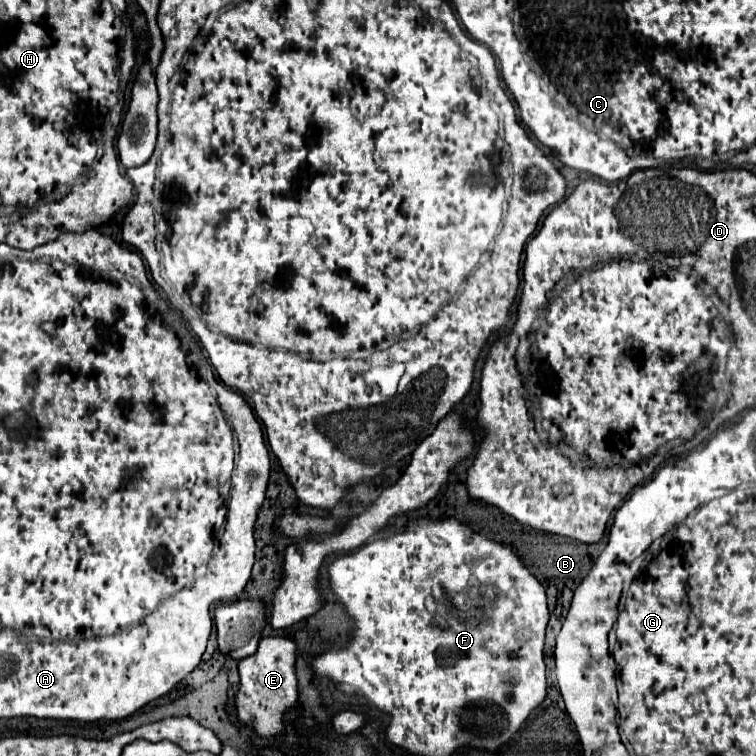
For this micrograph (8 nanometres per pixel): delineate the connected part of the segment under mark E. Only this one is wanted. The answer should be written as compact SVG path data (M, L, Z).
M269 636L259 642L255 654L239 660L241 684L235 694L237 716L241 722L253 726L257 734L273 738L283 732L283 712L297 706L297 678L295 678L295 642L283 636Z

